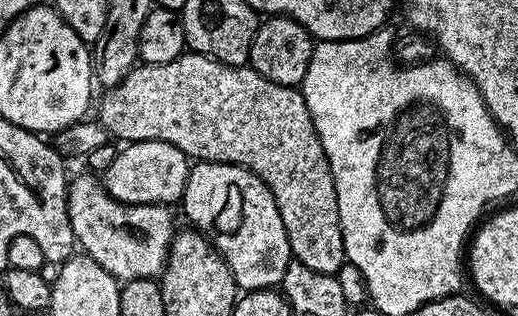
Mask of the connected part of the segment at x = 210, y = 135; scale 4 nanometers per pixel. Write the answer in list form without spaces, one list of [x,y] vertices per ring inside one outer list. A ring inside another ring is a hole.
[[[182,53],[175,61],[167,61],[163,65],[151,65],[150,63],[141,63],[134,66],[132,71],[119,81],[119,85],[108,88],[104,92],[105,96],[101,99],[101,104],[97,107],[96,122],[101,124],[101,128],[114,140],[125,139],[126,144],[138,143],[139,141],[163,141],[175,145],[178,149],[189,156],[190,160],[200,161],[202,163],[230,163],[240,167],[248,167],[251,173],[255,173],[265,182],[267,189],[275,197],[275,205],[283,217],[283,229],[287,229],[287,241],[289,242],[289,254],[294,260],[307,269],[315,269],[315,273],[327,273],[336,275],[337,270],[346,263],[345,246],[343,245],[343,229],[339,221],[339,201],[335,193],[335,185],[331,177],[331,165],[323,153],[323,145],[319,141],[319,135],[315,133],[315,125],[311,121],[311,113],[307,109],[307,101],[303,101],[300,90],[297,87],[284,87],[267,77],[263,77],[259,72],[254,71],[252,67],[246,65],[243,67],[232,67],[226,63],[220,63],[218,59],[207,55],[198,55],[196,53]]]

